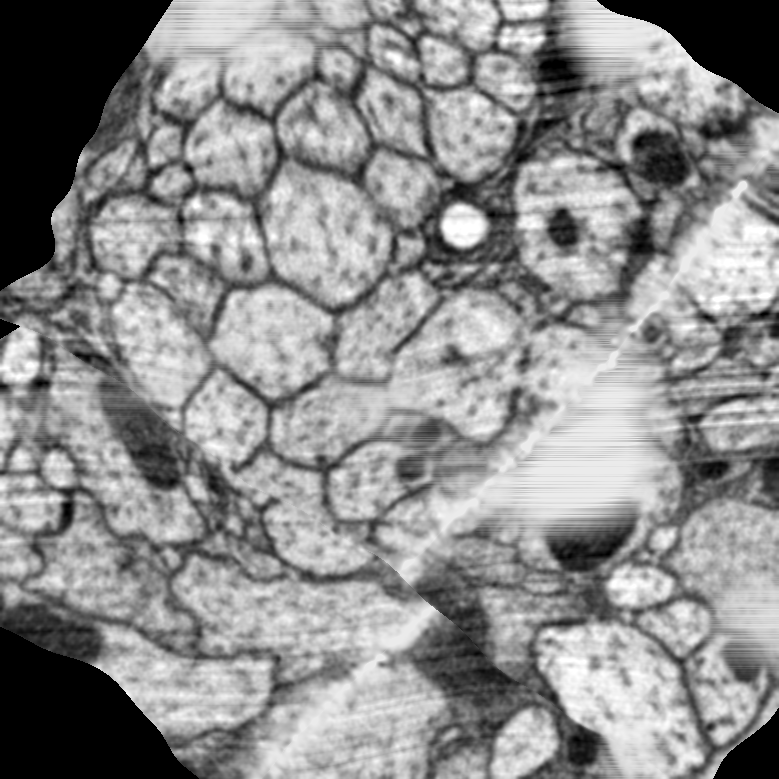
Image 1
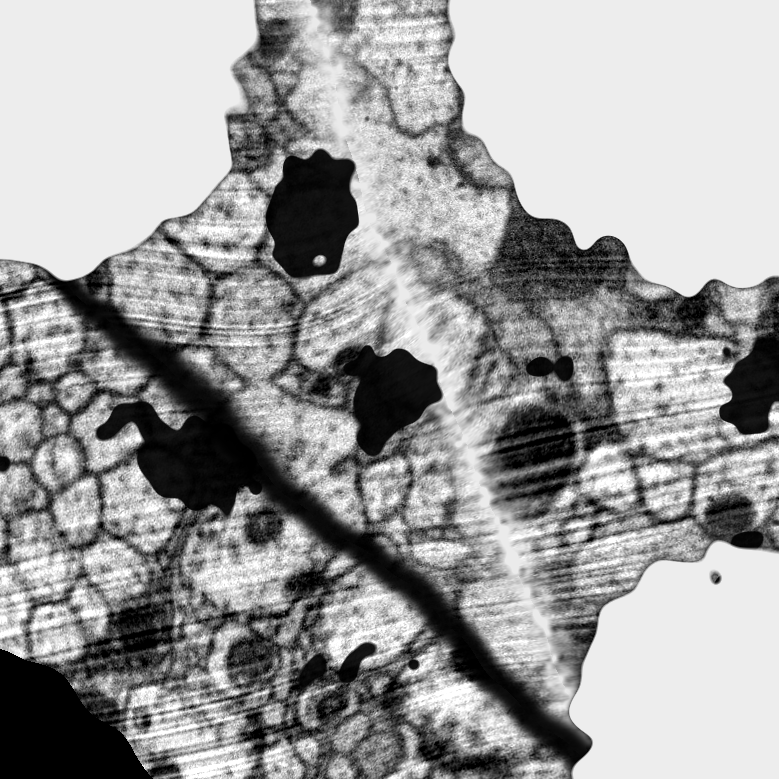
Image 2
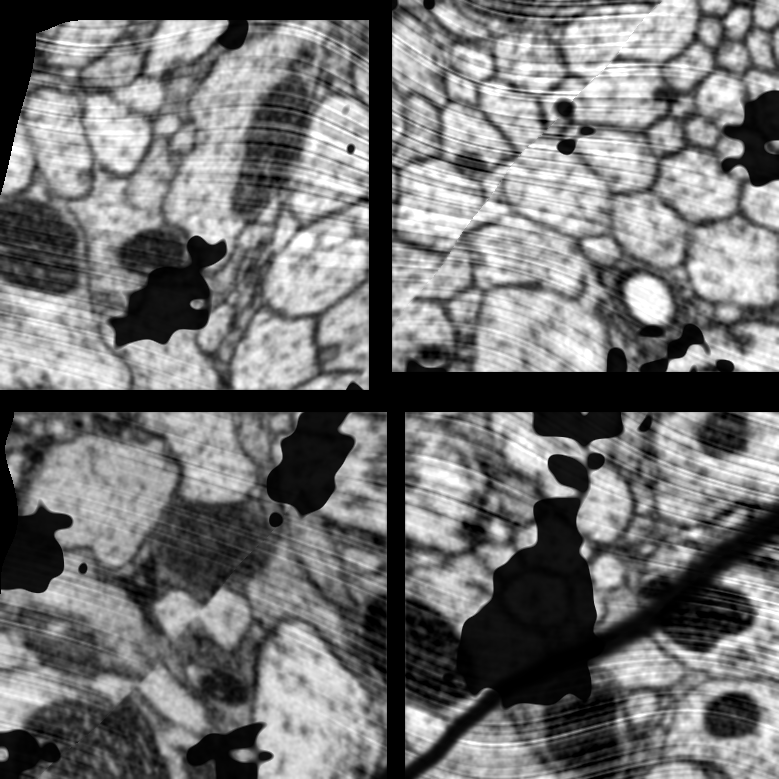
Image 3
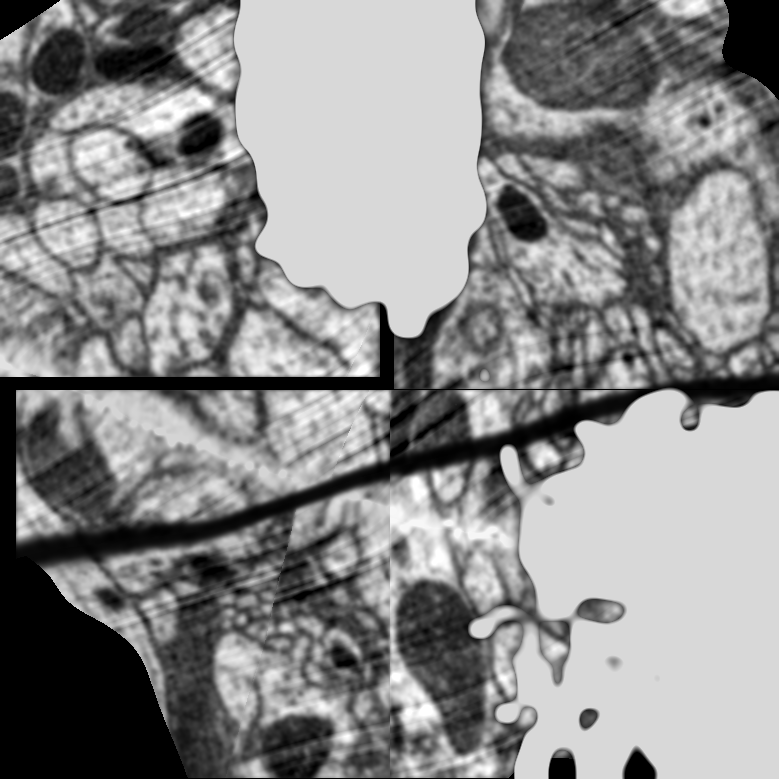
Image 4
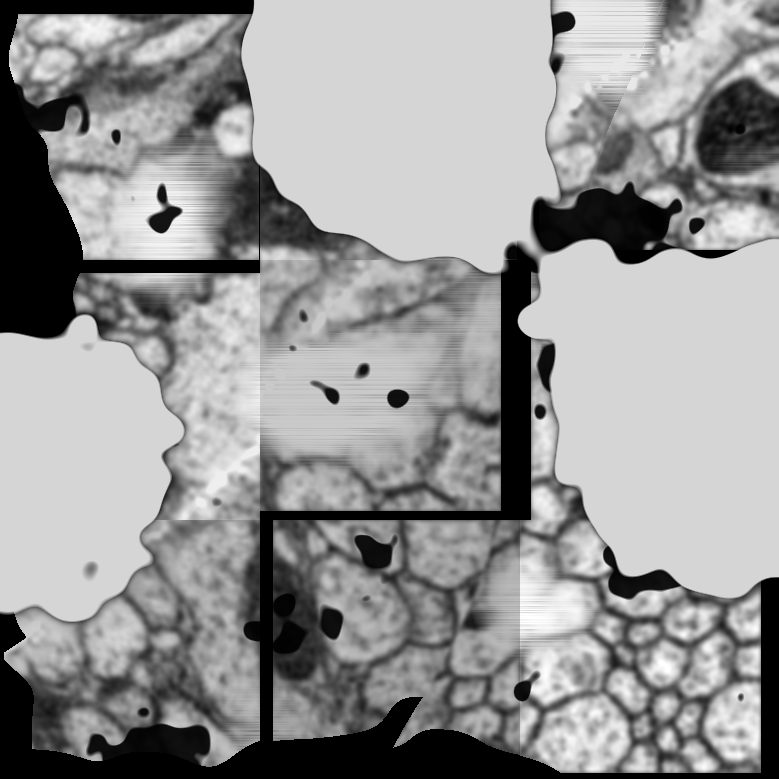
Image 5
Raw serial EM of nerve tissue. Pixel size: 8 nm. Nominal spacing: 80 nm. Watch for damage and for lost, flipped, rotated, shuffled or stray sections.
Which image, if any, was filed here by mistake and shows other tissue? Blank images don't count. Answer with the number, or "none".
4

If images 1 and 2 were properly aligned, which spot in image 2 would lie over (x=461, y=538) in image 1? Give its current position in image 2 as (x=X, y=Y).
(x=484, y=320)

